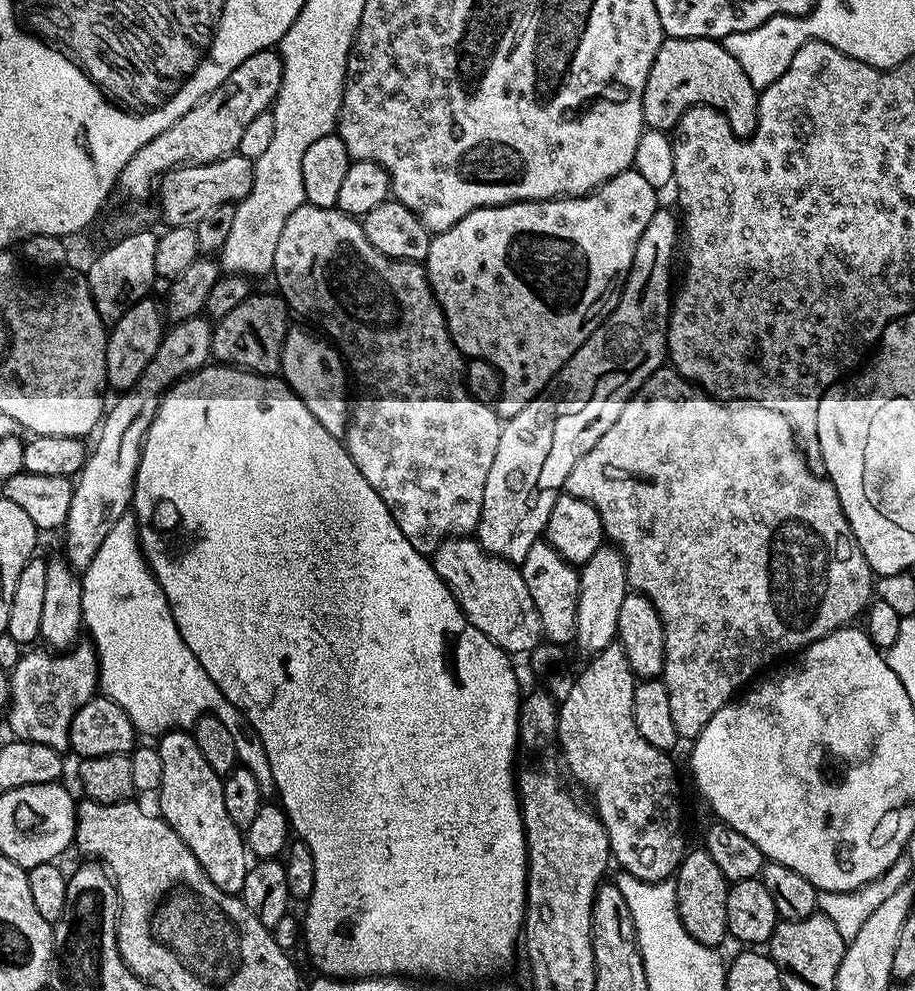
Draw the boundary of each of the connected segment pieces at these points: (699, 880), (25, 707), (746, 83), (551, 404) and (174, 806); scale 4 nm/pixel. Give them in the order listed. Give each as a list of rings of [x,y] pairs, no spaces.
[[[702,846],[685,851],[684,859],[674,873],[676,901],[682,926],[686,926],[686,934],[695,944],[707,948],[719,949],[723,940],[729,939],[728,923],[726,922],[726,898],[730,881],[718,870],[714,858]]]
[[[80,642],[59,654],[48,650],[32,651],[36,650],[25,651],[20,661],[10,669],[6,705],[8,728],[17,740],[38,742],[63,753],[68,748],[74,714],[98,692],[100,664],[96,660],[96,650],[91,643]]]
[[[666,38],[660,43],[658,54],[654,58],[654,66],[650,66],[650,74],[646,78],[646,90],[642,94],[642,114],[648,128],[656,128],[659,132],[675,129],[680,116],[693,104],[709,104],[717,108],[728,120],[734,135],[747,138],[751,136],[758,122],[758,102],[760,92],[752,85],[746,70],[738,66],[738,62],[724,49],[723,43],[706,38]]]
[[[664,206],[657,207],[654,218],[650,218],[650,222],[646,226],[646,230],[642,230],[642,238],[638,238],[638,246],[634,250],[634,262],[628,271],[628,277],[624,283],[624,289],[620,291],[620,300],[614,306],[614,310],[604,321],[598,326],[598,330],[594,330],[594,334],[590,334],[590,338],[586,338],[586,342],[580,347],[572,357],[562,366],[562,370],[556,372],[555,378],[544,387],[543,392],[531,400],[526,406],[522,406],[522,410],[518,414],[514,414],[514,418],[503,421],[500,429],[500,437],[498,438],[498,450],[494,454],[494,463],[490,466],[490,474],[486,477],[486,490],[482,494],[482,510],[480,511],[480,520],[476,523],[474,533],[475,539],[480,541],[480,546],[492,555],[509,560],[511,564],[519,566],[522,558],[526,558],[526,554],[530,551],[530,546],[534,546],[534,542],[538,542],[544,536],[544,527],[548,525],[548,515],[552,509],[552,500],[549,497],[536,496],[539,492],[552,492],[563,489],[566,478],[570,474],[570,470],[574,470],[574,462],[578,462],[578,458],[582,458],[582,454],[586,454],[594,446],[594,442],[598,442],[598,438],[602,438],[602,434],[606,434],[606,430],[610,430],[610,426],[614,426],[614,422],[618,422],[618,414],[622,414],[622,406],[626,406],[626,402],[644,385],[646,378],[650,378],[650,374],[654,374],[666,360],[666,349],[668,347],[668,318],[670,315],[670,295],[674,290],[674,280],[672,284],[672,254],[676,250],[676,236],[678,240],[678,220],[675,215],[664,209]]]
[[[177,730],[165,732],[159,737],[158,751],[162,762],[162,778],[158,797],[160,797],[159,815],[170,827],[190,846],[190,854],[198,858],[198,866],[218,886],[218,890],[240,894],[244,891],[246,874],[250,867],[250,853],[246,847],[245,837],[241,829],[234,822],[230,822],[230,814],[226,814],[226,802],[222,798],[224,782],[222,777],[214,770],[210,770],[210,762],[202,758],[202,750],[198,750],[198,742],[192,737],[191,731]]]

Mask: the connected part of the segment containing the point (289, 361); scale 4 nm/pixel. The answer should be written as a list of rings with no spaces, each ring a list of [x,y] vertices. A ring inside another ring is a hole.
[[[289,327],[282,346],[280,372],[284,383],[302,398],[310,414],[326,426],[331,436],[340,438],[350,428],[350,400],[347,400],[348,392],[350,396],[350,376],[339,351],[323,335],[313,332]]]

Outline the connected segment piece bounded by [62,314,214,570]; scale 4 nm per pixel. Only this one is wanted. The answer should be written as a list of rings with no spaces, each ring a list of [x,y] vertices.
[[[201,314],[194,318],[177,320],[165,331],[154,358],[142,370],[142,378],[127,392],[117,395],[105,411],[95,433],[94,441],[82,470],[75,477],[72,497],[68,503],[68,516],[64,520],[63,559],[73,570],[83,570],[94,562],[98,546],[110,534],[118,518],[129,515],[132,503],[132,487],[140,465],[140,450],[148,433],[150,422],[160,405],[160,397],[172,385],[200,371],[212,360],[213,321]]]

